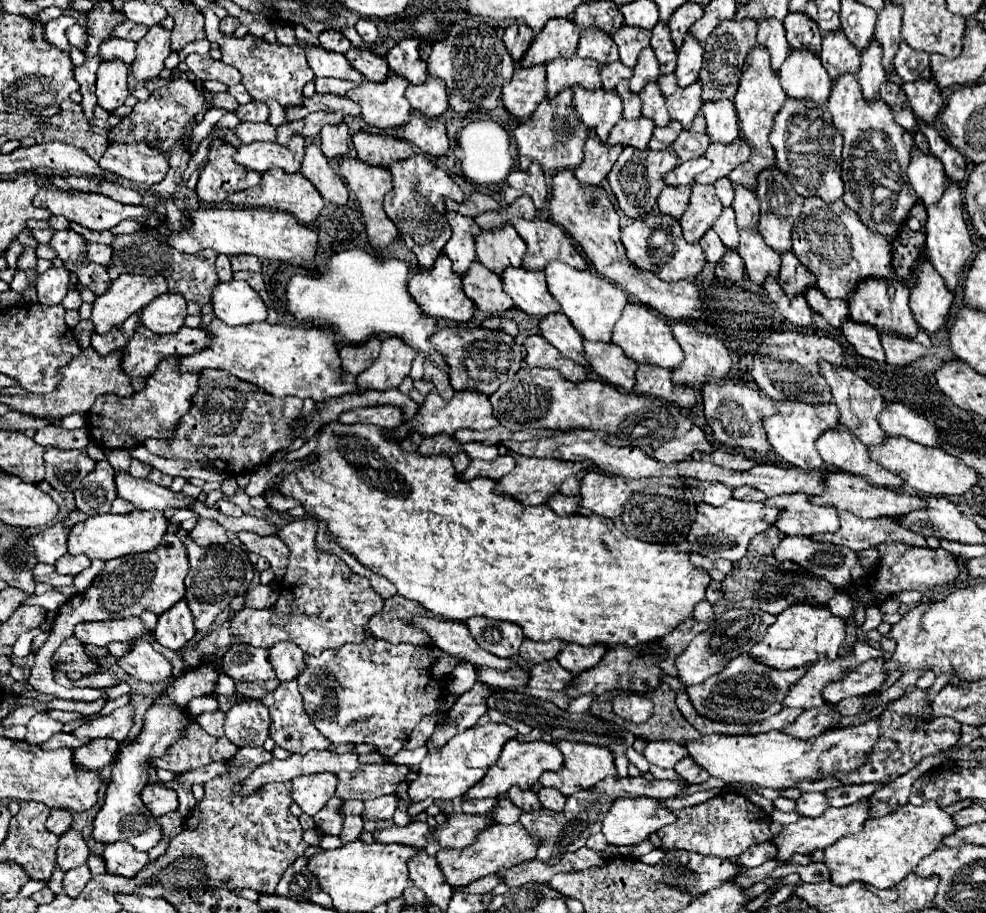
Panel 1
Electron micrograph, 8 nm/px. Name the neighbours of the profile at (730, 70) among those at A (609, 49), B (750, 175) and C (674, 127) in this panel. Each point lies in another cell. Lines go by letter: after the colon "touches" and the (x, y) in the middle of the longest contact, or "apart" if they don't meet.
A: apart
B: touches (741, 70)
C: apart

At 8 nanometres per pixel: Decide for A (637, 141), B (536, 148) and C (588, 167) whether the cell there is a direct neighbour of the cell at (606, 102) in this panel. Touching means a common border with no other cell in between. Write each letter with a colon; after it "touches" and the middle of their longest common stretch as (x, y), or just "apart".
A: touches (611, 129)
B: touches (578, 114)
C: touches (598, 137)

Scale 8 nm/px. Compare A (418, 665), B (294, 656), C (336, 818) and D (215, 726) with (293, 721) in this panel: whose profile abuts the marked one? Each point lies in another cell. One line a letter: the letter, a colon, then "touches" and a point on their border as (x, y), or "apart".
A: touches (309, 714)
B: touches (288, 680)
C: apart
D: apart

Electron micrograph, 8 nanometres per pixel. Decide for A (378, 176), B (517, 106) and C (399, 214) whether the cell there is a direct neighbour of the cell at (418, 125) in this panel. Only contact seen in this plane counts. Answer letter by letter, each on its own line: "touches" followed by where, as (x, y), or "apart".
A: apart
B: apart
C: touches (428, 156)

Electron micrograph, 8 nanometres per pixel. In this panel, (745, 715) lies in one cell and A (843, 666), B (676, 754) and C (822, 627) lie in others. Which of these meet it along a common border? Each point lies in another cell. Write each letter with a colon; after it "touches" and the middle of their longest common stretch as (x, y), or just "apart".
A: touches (795, 683)
B: apart
C: touches (776, 667)

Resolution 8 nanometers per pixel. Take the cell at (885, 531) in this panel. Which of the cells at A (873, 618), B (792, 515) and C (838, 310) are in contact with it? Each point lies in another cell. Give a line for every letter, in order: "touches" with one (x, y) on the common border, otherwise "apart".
A: apart
B: touches (834, 531)
C: apart

